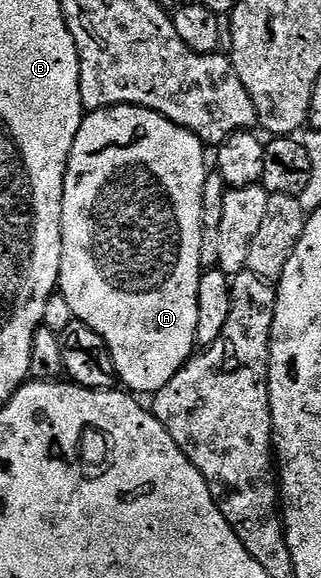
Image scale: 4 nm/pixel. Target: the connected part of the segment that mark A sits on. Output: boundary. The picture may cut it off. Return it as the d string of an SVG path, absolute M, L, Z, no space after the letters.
M121 104L115 108L102 108L98 112L86 112L82 117L82 125L76 134L76 142L72 142L72 154L68 158L66 177L64 178L64 202L62 203L62 257L60 258L60 274L58 288L60 296L66 299L70 312L79 324L86 324L108 346L112 354L112 362L116 362L119 381L131 393L147 392L153 394L160 391L172 377L179 372L190 359L196 348L196 314L198 313L198 291L200 278L204 271L200 262L200 246L202 245L202 195L204 182L208 175L206 168L207 149L202 139L192 134L187 128L181 128L168 118L156 114L147 108L133 108Z

